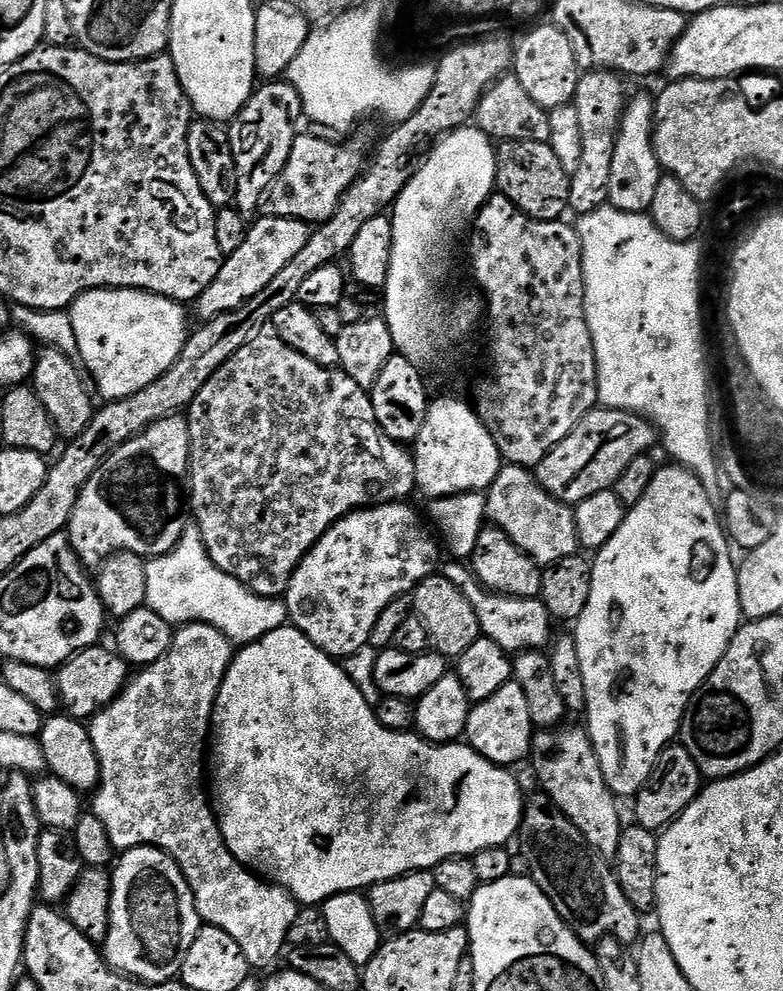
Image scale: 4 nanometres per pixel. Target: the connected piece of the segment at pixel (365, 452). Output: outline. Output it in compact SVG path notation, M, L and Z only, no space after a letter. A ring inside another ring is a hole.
M265 330L257 334L253 340L246 342L230 362L218 369L198 390L198 398L186 409L186 419L190 430L190 462L188 463L188 484L190 485L190 512L194 515L194 523L200 527L202 542L208 551L208 557L226 574L238 578L255 596L283 597L288 591L288 583L294 570L306 558L309 550L317 544L339 520L356 512L359 508L374 508L378 504L394 504L409 499L416 487L416 457L403 444L397 444L378 426L374 418L374 406L371 395L362 386L358 386L353 378L336 368L323 368L318 362L310 362L298 350L286 346L275 330Z

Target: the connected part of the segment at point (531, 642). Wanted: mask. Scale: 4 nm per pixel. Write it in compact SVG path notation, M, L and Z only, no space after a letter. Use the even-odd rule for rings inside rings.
M452 563L456 564L443 565L442 575L454 582L454 586L458 586L458 590L462 590L462 594L470 601L470 606L474 606L474 614L478 614L483 639L498 642L498 646L502 646L502 650L509 654L544 650L549 647L554 636L554 621L540 599L519 600L516 596L490 594L488 589L476 581L476 575L467 563Z

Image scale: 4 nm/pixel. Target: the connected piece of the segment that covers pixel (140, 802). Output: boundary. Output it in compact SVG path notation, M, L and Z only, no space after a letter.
M209 624L177 627L168 653L158 658L158 662L137 671L140 673L129 679L114 702L91 717L87 729L98 754L100 782L91 797L90 810L102 821L102 826L106 826L113 849L161 848L166 855L174 857L194 894L201 921L218 930L226 930L226 934L242 946L242 954L246 954L249 965L256 969L274 963L280 951L282 956L298 905L279 884L261 878L230 854L206 791L206 745L210 740L212 711L233 655L233 641Z

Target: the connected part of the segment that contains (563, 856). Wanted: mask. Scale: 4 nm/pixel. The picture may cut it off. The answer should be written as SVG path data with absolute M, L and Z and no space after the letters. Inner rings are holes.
M543 794L527 797L524 816L520 819L519 840L518 852L525 855L527 861L532 864L530 879L543 890L546 898L550 898L554 910L558 910L561 918L585 944L594 946L603 936L611 935L629 946L635 945L641 939L641 913L637 912L634 906L630 906L630 902L618 882L613 865L591 848L584 835L574 826L574 822L570 822L570 818L566 818L566 814L562 814L562 810L558 810L558 806L554 806L551 798Z

